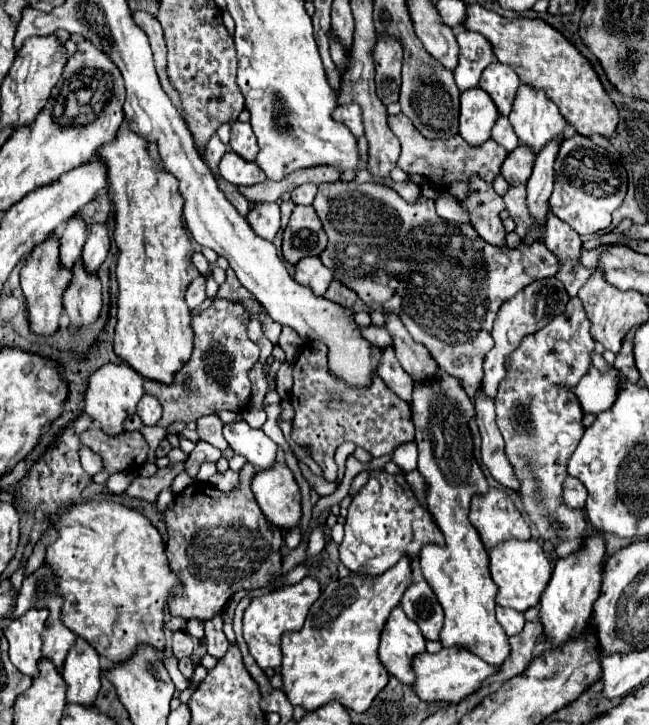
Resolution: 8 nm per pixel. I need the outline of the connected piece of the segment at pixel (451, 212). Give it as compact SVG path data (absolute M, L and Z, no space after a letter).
M444 194L436 200L436 210L438 210L438 216L442 216L444 220L468 222L468 214L464 214L464 208L450 194Z

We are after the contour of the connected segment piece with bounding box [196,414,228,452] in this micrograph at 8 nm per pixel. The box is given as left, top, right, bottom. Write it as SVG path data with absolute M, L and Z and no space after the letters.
M212 414L212 416L204 416L204 418L198 418L198 436L206 442L210 442L212 446L220 448L222 452L228 448L228 442L224 440L222 436L222 428L224 428L224 422L220 420L220 416Z

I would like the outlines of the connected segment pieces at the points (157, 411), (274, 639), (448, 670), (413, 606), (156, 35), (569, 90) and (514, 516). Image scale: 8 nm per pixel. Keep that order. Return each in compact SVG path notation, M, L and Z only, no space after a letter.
M144 394L140 398L140 402L138 402L138 410L136 412L138 412L138 416L142 418L142 422L146 426L154 426L162 416L162 406L160 406L160 402L156 398Z
M306 576L298 584L282 586L270 594L252 598L250 606L244 610L244 640L248 644L250 654L258 662L262 670L266 668L278 668L282 664L282 650L280 650L280 636L286 630L300 630L310 606L318 600L320 586L316 578Z
M458 646L442 648L438 654L430 654L430 652L418 654L412 666L416 672L416 684L414 684L416 694L426 702L440 700L440 702L450 702L450 704L472 696L490 676L500 672L500 666L490 666L488 662L482 662L470 650L464 650Z
M420 580L406 590L402 598L402 608L406 616L420 626L426 640L440 638L440 630L444 624L444 610L436 594L432 594L432 588L428 586L426 580Z
M136 10L136 12L134 12L134 20L136 20L136 24L138 24L140 28L144 28L144 32L148 34L148 40L150 40L150 46L152 46L152 52L154 52L154 62L156 62L156 70L158 70L162 88L164 88L166 94L170 96L172 104L182 112L182 108L180 108L180 98L176 96L176 92L172 90L172 86L170 86L170 82L168 82L168 78L166 78L166 46L164 46L160 22L156 20L156 16L152 16L152 14L146 12L146 10Z
M480 4L468 6L468 18L464 22L468 30L476 30L484 34L488 40L492 36L494 54L502 64L508 64L518 76L520 82L532 84L536 88L544 88L548 98L556 102L560 114L568 124L576 128L582 136L612 136L618 130L618 108L604 90L594 66L586 60L578 48L564 38L562 32L546 24L542 18L506 18L486 10Z
M490 488L484 496L474 496L470 504L470 522L478 530L486 550L496 548L506 540L528 540L530 526L520 510L502 490Z

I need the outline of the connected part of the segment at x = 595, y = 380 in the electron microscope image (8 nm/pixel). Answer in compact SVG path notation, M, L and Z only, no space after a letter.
M594 366L588 370L588 374L572 390L580 398L580 404L584 406L586 414L588 412L598 414L612 406L612 402L616 398L618 378L620 378L620 374L614 368L606 374L598 372Z

